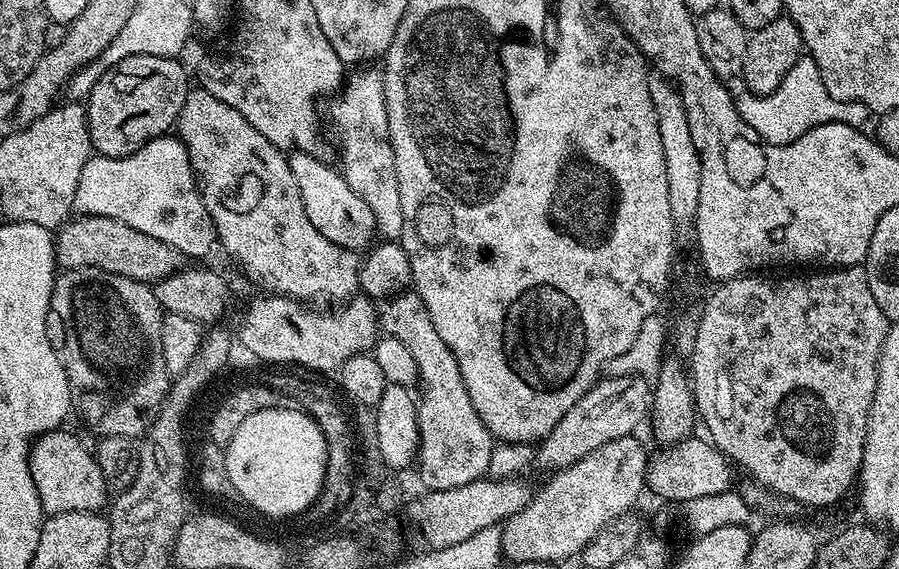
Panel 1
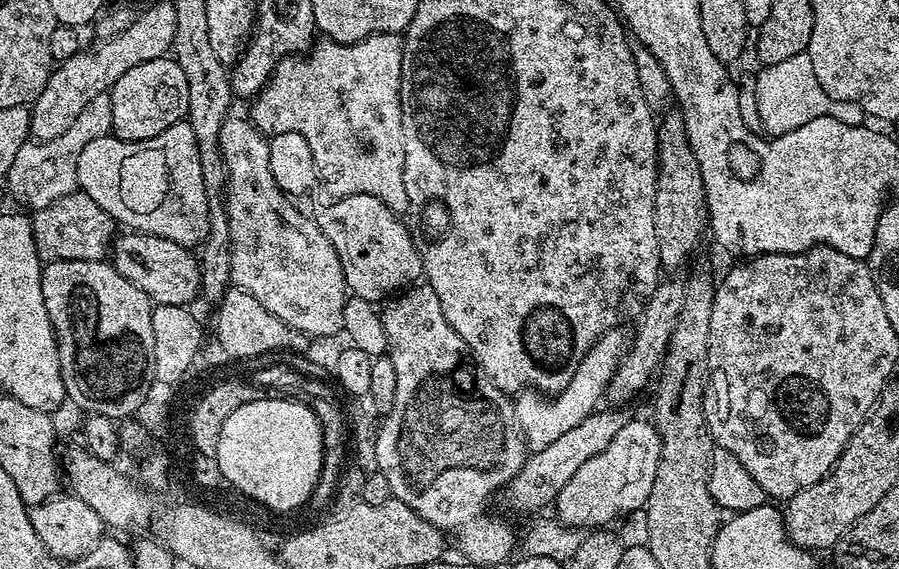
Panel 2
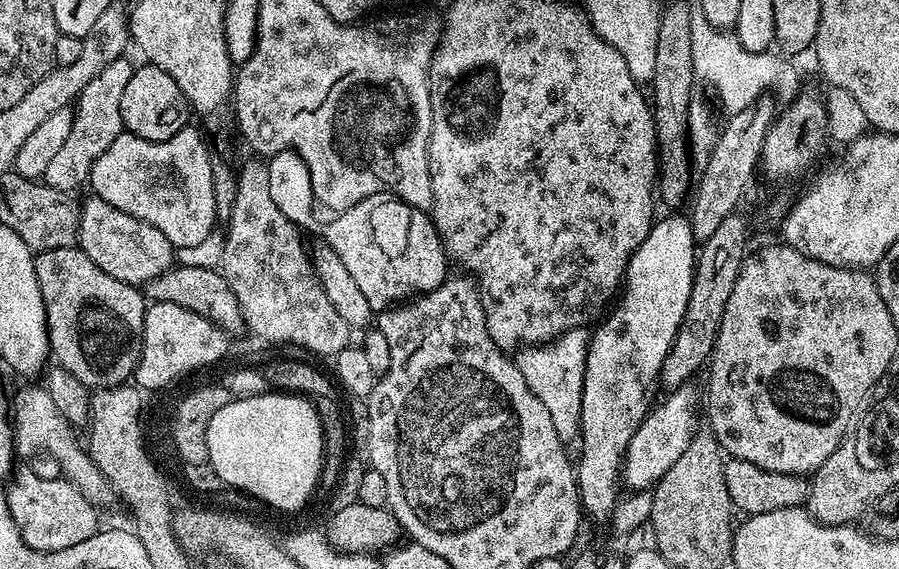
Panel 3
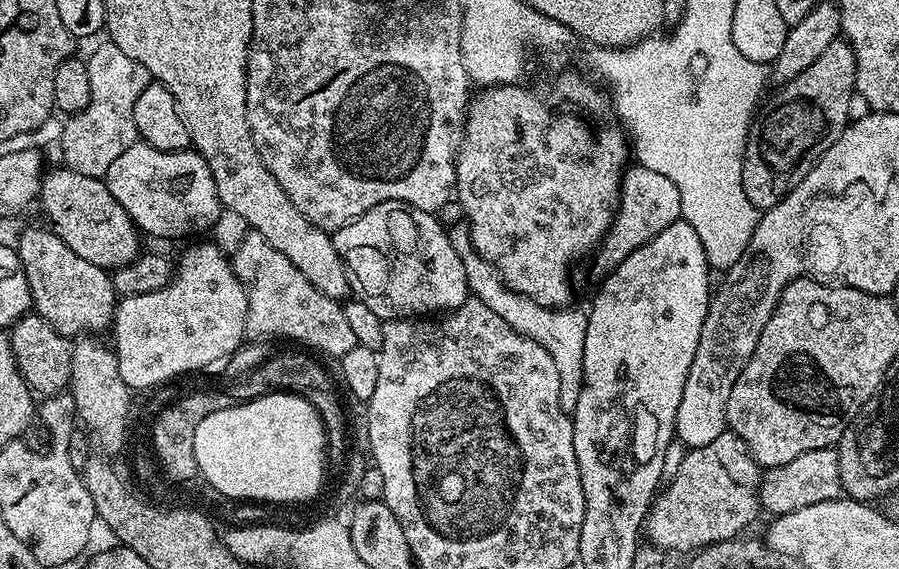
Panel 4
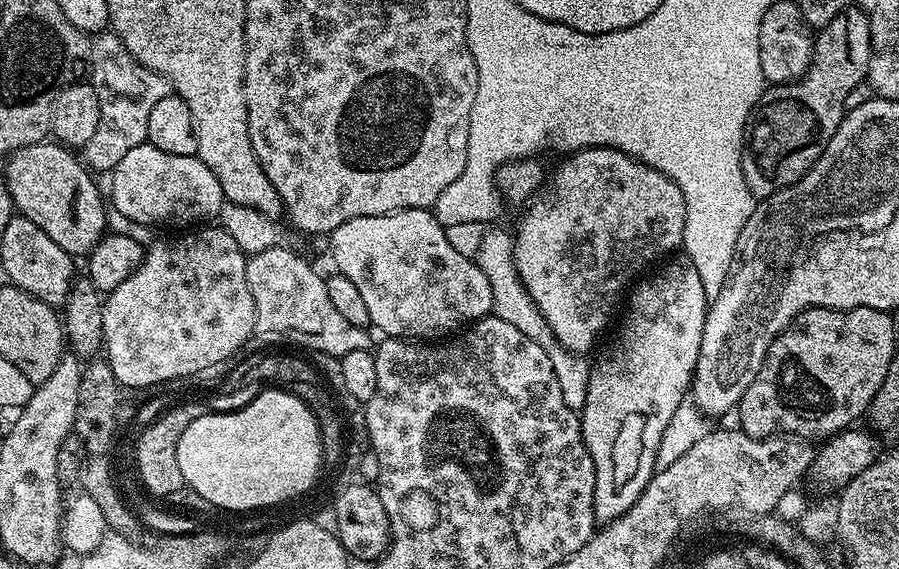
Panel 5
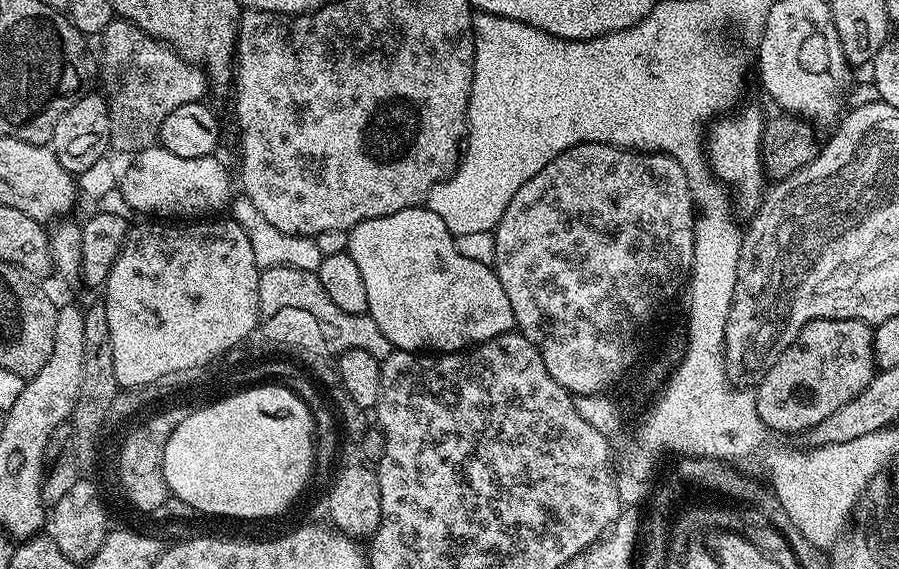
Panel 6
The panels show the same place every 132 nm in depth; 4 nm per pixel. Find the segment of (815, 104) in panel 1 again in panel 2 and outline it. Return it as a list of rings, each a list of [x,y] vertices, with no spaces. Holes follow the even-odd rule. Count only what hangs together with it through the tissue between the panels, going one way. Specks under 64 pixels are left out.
[[[807,52],[794,54],[794,58],[786,58],[786,62],[765,64],[759,70],[761,72],[756,76],[756,116],[760,119],[759,127],[769,137],[793,132],[798,130],[798,126],[806,126],[806,122],[814,122],[814,118],[823,116],[833,116],[838,118],[838,122],[846,122],[850,126],[865,123],[864,111],[858,105],[832,100],[830,94],[822,90],[814,75],[814,62],[810,62]]]

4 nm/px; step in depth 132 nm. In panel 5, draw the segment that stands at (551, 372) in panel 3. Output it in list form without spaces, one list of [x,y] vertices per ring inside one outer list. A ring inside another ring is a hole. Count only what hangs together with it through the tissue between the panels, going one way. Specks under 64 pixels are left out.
[[[485,231],[474,257],[476,265],[486,274],[486,282],[490,282],[490,294],[492,295],[492,312],[502,322],[510,322],[517,330],[522,330],[528,336],[536,339],[546,350],[550,362],[554,366],[554,374],[558,378],[558,387],[562,390],[562,399],[566,406],[573,410],[580,410],[584,407],[584,395],[588,385],[588,369],[585,357],[580,354],[566,354],[556,337],[553,336],[548,324],[542,318],[538,306],[530,298],[530,294],[522,286],[522,282],[516,273],[516,264],[512,261],[512,237],[513,233]],[[585,360],[585,364],[584,364]]]

